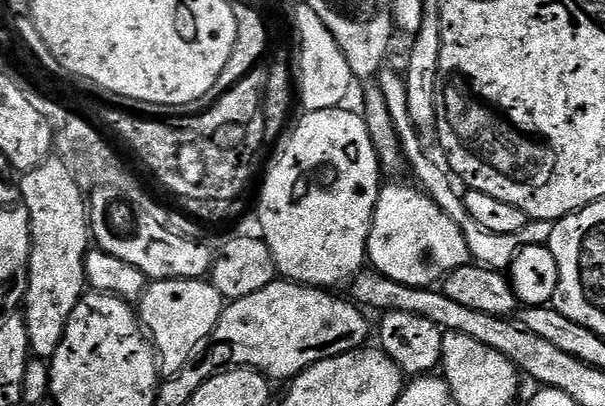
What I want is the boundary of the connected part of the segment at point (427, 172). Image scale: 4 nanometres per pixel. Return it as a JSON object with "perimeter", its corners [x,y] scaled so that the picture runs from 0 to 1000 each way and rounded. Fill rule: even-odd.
{"perimeter":[[[631,167],[626,182],[626,217],[643,256],[643,271],[656,315],[656,340],[663,345],[663,379],[668,399],[683,414],[683,426],[689,433],[688,453],[744,534],[745,547],[752,549],[754,559],[759,559],[759,569],[765,574],[765,586],[770,589],[777,635],[787,650],[798,653],[805,663],[835,667],[840,665],[841,653],[851,638],[851,628],[858,628],[858,618],[864,618],[864,608],[873,603],[906,603],[911,589],[911,569],[916,559],[916,547],[912,544],[884,544],[878,539],[864,559],[864,569],[846,574],[845,579],[818,579],[818,569],[805,569],[805,559],[792,559],[792,549],[785,549],[785,539],[772,520],[767,483],[760,473],[754,475],[742,458],[742,446],[745,448],[744,429],[731,409],[729,419],[702,379],[702,357],[696,350],[701,347],[698,330],[691,328],[689,315],[679,303],[679,283],[673,283],[669,192],[658,172],[655,180],[653,172],[643,167]]]}

